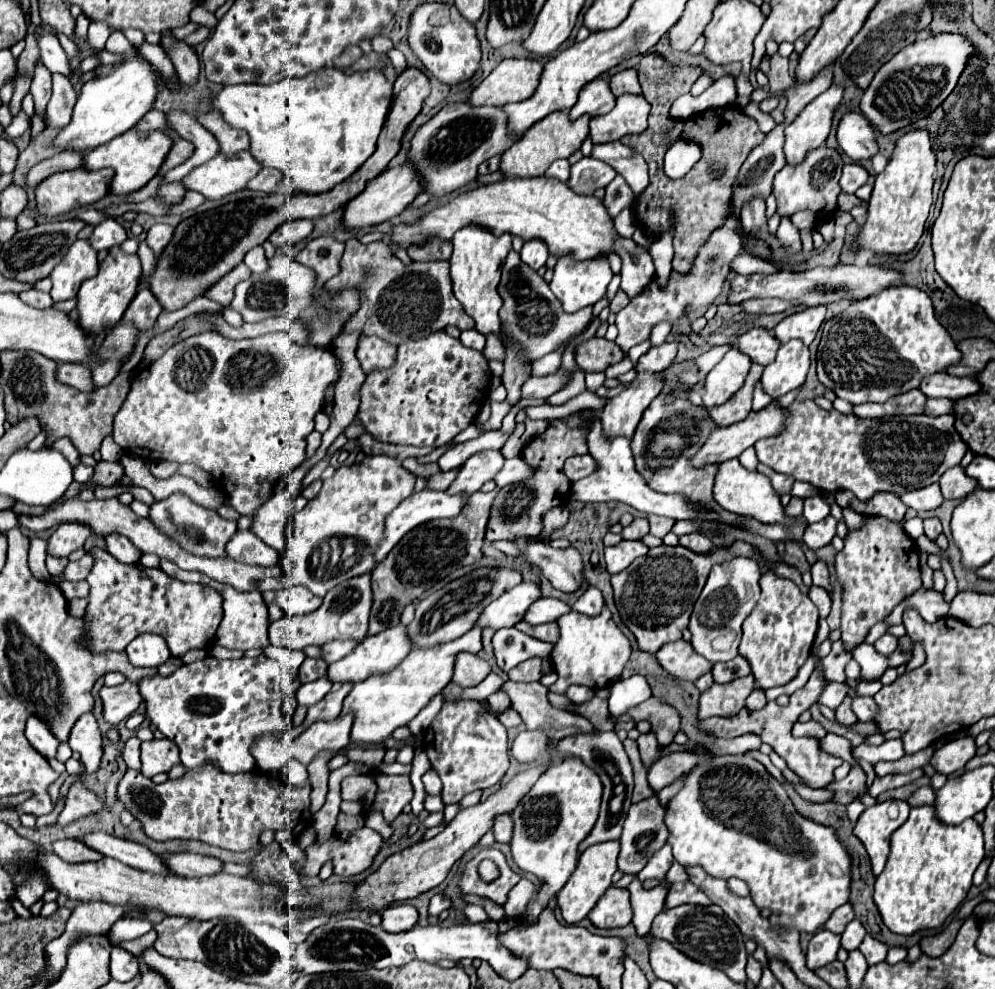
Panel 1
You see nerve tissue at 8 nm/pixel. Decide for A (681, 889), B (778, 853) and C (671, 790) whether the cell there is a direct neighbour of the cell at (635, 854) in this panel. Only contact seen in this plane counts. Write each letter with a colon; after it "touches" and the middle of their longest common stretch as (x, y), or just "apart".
A: apart
B: touches (666, 825)
C: touches (659, 801)

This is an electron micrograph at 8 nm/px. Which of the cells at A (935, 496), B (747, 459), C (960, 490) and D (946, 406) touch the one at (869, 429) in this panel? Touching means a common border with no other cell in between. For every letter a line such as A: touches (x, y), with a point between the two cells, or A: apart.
A: touches (918, 488)
B: touches (756, 453)
C: touches (947, 470)
D: touches (939, 414)

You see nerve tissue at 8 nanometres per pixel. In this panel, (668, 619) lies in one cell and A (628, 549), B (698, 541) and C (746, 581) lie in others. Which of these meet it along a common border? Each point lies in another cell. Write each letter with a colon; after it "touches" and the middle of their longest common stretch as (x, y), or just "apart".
A: touches (631, 562)
B: touches (695, 550)
C: touches (707, 578)

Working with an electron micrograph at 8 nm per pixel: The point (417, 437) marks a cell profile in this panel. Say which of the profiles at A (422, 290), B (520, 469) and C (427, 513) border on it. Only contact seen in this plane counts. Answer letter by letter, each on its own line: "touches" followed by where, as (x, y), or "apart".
A: touches (421, 338)
B: apart
C: apart

